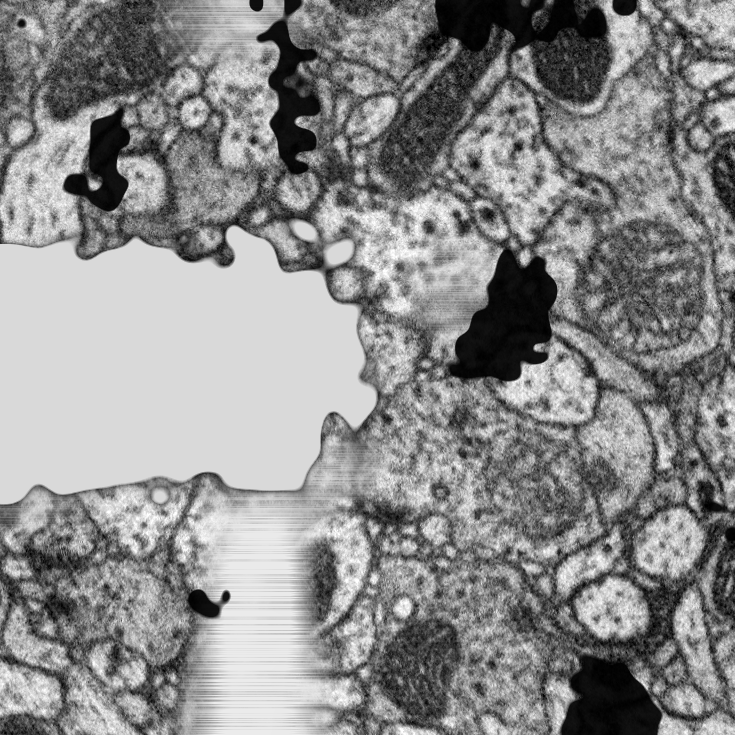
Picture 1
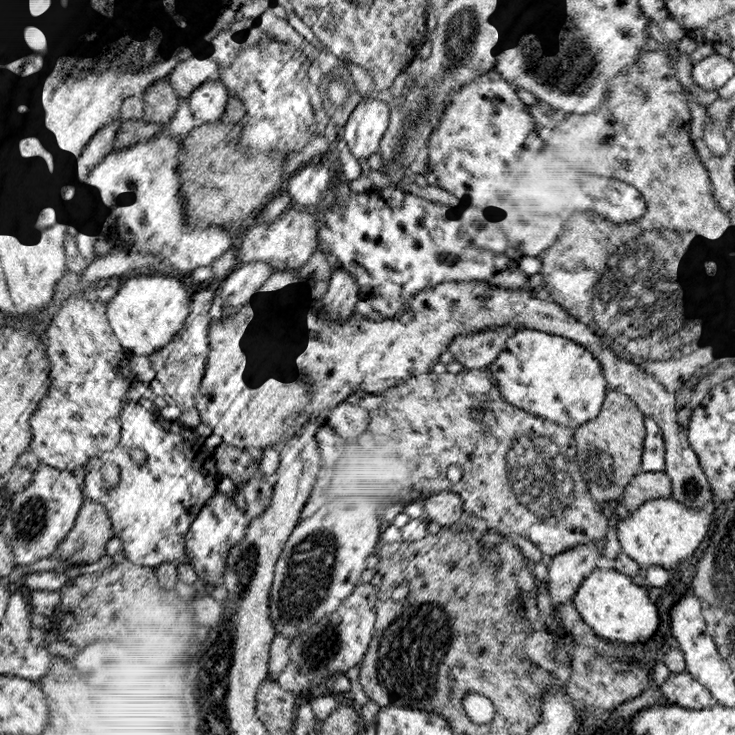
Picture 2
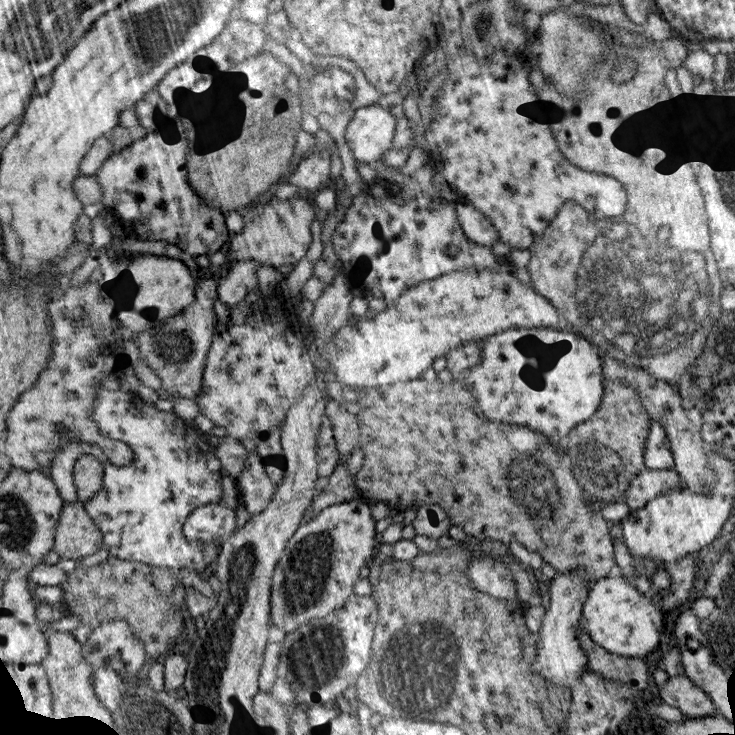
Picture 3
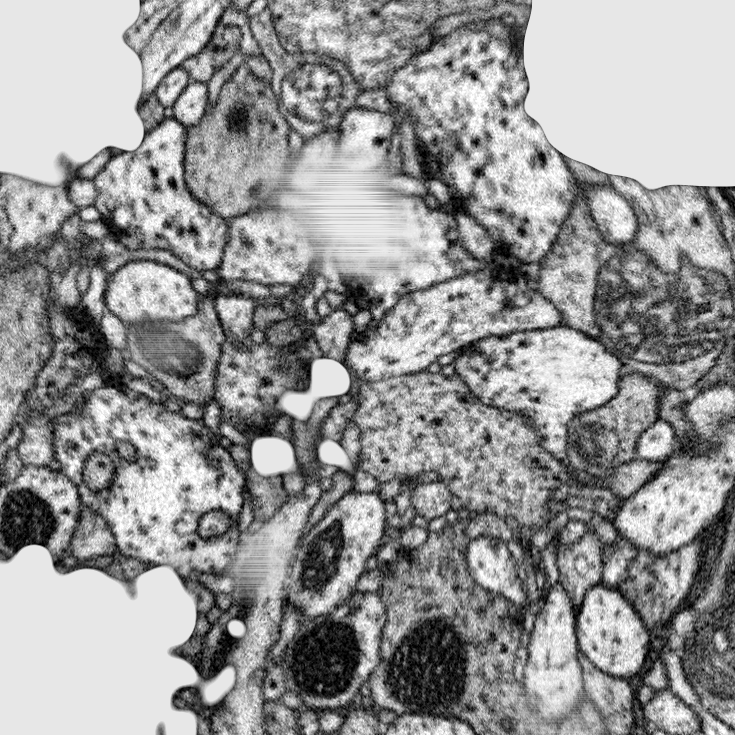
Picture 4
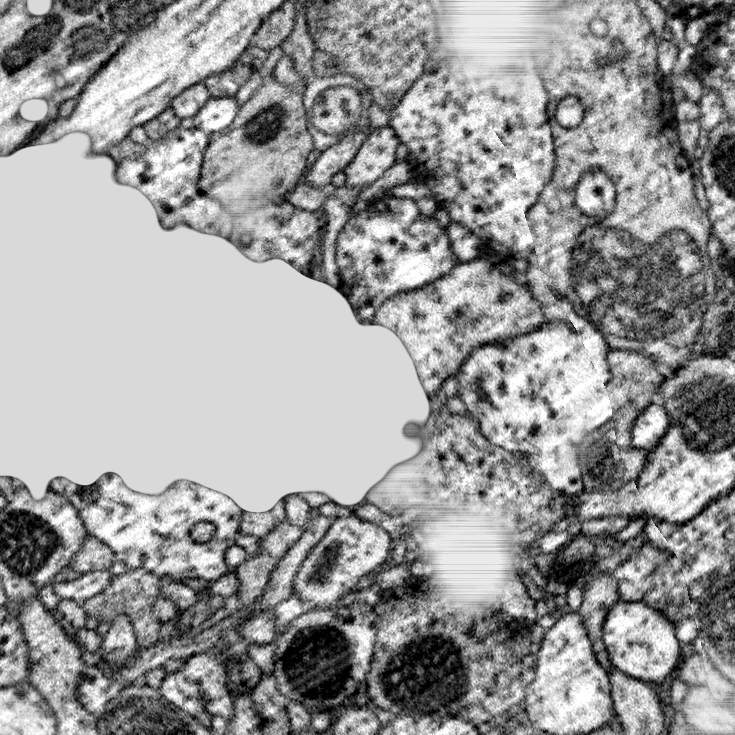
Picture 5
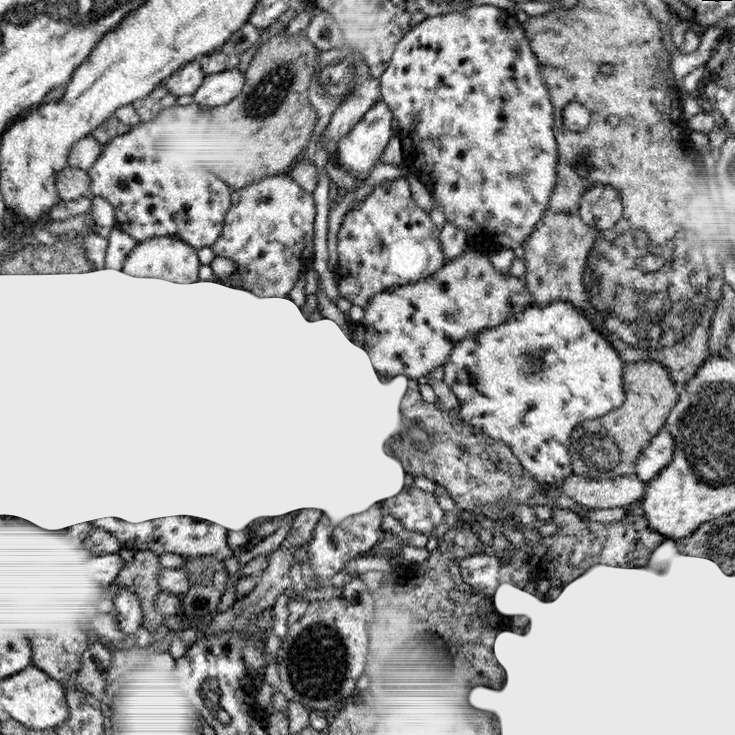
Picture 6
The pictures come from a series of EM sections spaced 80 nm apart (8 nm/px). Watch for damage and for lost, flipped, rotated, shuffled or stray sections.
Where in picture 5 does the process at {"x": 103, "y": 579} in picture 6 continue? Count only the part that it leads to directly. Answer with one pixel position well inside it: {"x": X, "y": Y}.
{"x": 83, "y": 587}

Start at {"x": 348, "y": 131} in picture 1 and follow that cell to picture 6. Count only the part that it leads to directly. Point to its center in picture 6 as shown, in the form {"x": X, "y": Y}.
{"x": 362, "y": 149}

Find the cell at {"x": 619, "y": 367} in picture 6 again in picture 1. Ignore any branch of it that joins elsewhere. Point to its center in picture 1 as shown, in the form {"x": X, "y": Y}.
{"x": 535, "y": 373}

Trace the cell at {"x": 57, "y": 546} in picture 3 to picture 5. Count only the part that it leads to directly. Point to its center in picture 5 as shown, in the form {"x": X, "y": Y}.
{"x": 96, "y": 556}

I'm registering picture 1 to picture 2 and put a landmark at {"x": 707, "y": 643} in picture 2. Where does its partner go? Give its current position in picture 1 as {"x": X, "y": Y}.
{"x": 705, "y": 650}

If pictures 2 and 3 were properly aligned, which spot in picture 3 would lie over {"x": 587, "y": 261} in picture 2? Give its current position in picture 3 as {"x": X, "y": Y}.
{"x": 570, "y": 253}

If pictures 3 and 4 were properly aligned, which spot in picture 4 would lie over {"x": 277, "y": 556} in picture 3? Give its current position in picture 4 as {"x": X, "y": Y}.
{"x": 288, "y": 558}

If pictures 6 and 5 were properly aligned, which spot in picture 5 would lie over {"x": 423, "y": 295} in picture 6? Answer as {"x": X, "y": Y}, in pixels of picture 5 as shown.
{"x": 426, "y": 301}

